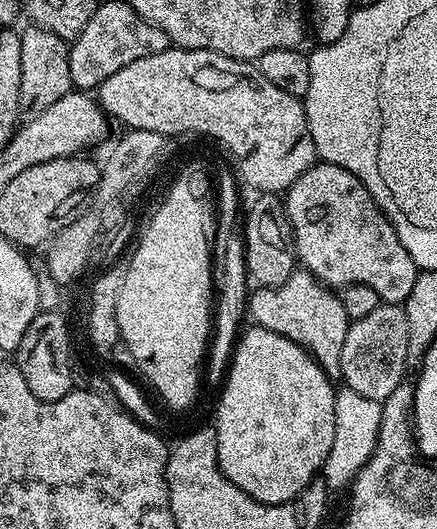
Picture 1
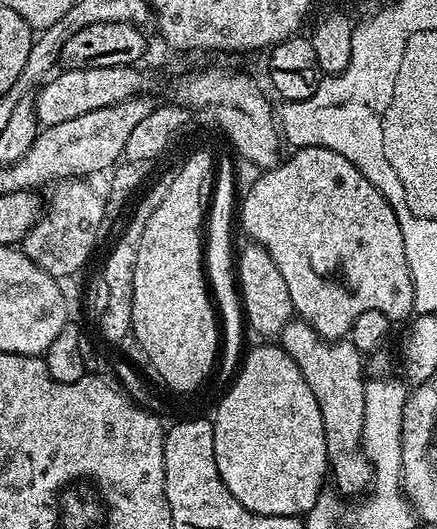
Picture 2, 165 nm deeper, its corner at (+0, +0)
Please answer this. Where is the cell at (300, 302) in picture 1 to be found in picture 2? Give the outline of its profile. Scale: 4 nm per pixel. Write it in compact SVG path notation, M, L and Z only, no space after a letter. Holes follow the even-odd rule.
M299 318L288 321L280 331L278 344L286 354L290 354L290 358L294 358L298 370L302 370L302 378L306 378L306 386L310 386L314 393L318 410L322 410L322 430L326 438L330 480L336 483L335 491L356 497L367 493L374 479L374 465L360 447L362 422L366 412L366 364L362 354L352 345L351 340L326 340Z

